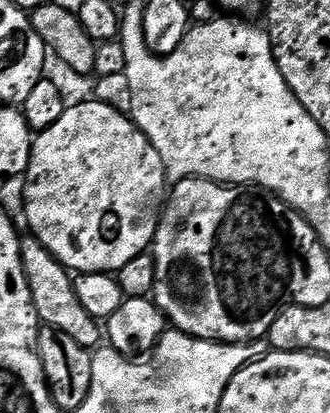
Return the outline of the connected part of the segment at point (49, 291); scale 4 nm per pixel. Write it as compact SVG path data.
M34 237L22 240L21 261L25 269L25 277L29 281L29 293L33 297L33 305L39 315L40 324L43 327L56 327L61 333L73 337L77 345L88 349L98 348L105 339L104 328L100 320L93 318L89 309L81 305L72 272L56 261L53 253L49 253L49 249L45 249L45 245L41 245L41 241L37 241Z

